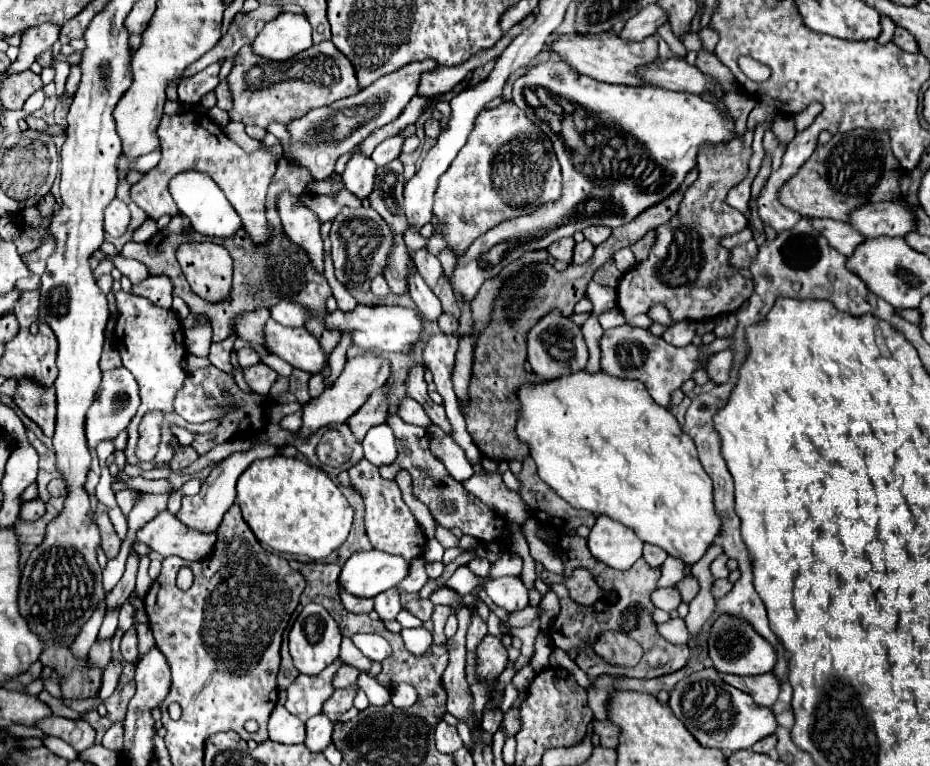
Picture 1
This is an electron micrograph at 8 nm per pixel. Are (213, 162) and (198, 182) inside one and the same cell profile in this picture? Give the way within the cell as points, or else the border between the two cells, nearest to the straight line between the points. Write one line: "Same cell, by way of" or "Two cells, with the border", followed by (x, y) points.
Two cells, with the border (179, 213), (179, 209), (169, 192), (168, 185), (173, 176), (188, 169), (208, 174), (215, 181), (215, 184), (221, 188), (231, 205)

